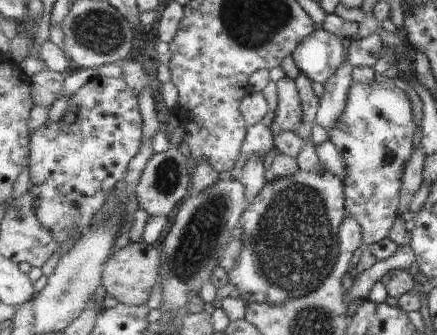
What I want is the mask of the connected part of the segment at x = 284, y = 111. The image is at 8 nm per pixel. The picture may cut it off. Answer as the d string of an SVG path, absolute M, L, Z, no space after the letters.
M284 76L276 82L276 86L279 110L275 122L271 124L275 135L281 131L293 131L304 122L304 110L296 79Z

